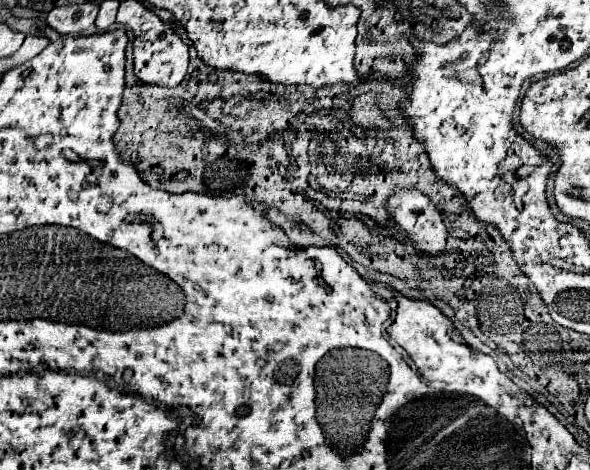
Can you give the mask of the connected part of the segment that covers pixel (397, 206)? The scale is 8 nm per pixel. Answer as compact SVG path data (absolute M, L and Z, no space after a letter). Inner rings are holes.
M399 190L389 198L387 208L395 222L411 236L419 252L445 252L447 230L441 220L441 212L427 196L417 190Z

